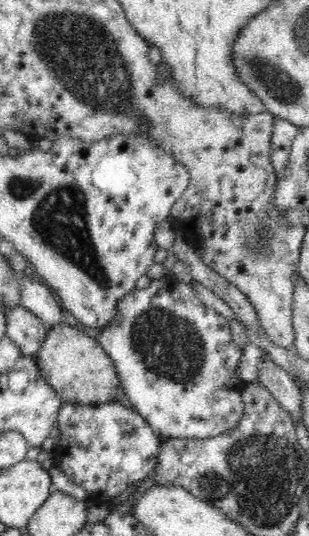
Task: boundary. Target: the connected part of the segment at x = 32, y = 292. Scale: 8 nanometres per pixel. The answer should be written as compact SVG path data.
M25 274L20 276L21 304L32 314L35 314L43 324L51 326L64 323L64 309L54 292L44 284L32 280Z

